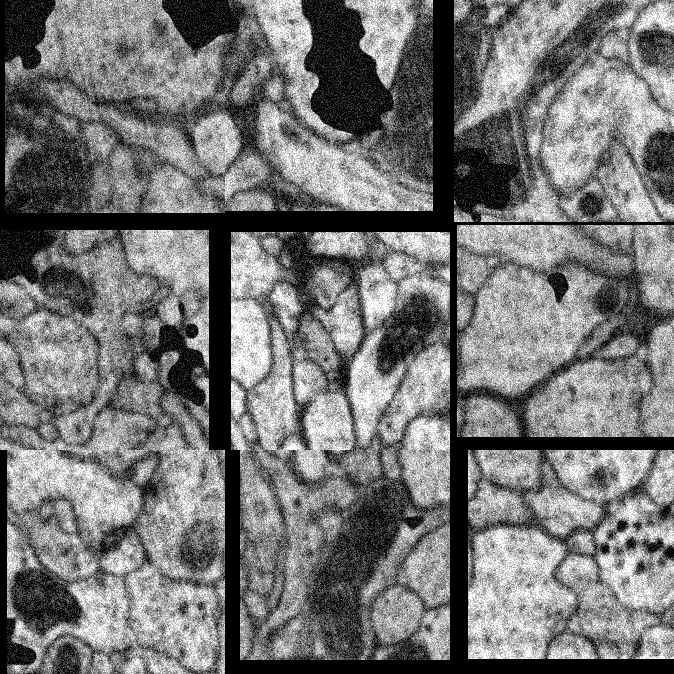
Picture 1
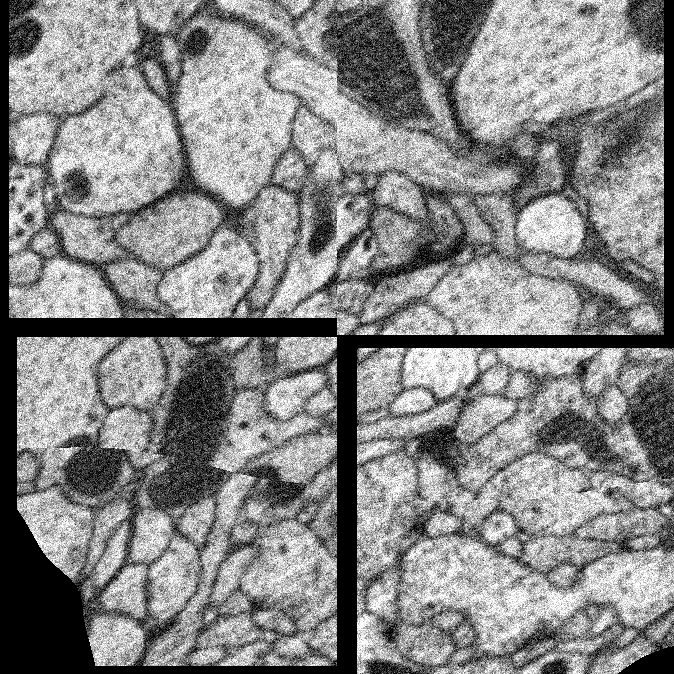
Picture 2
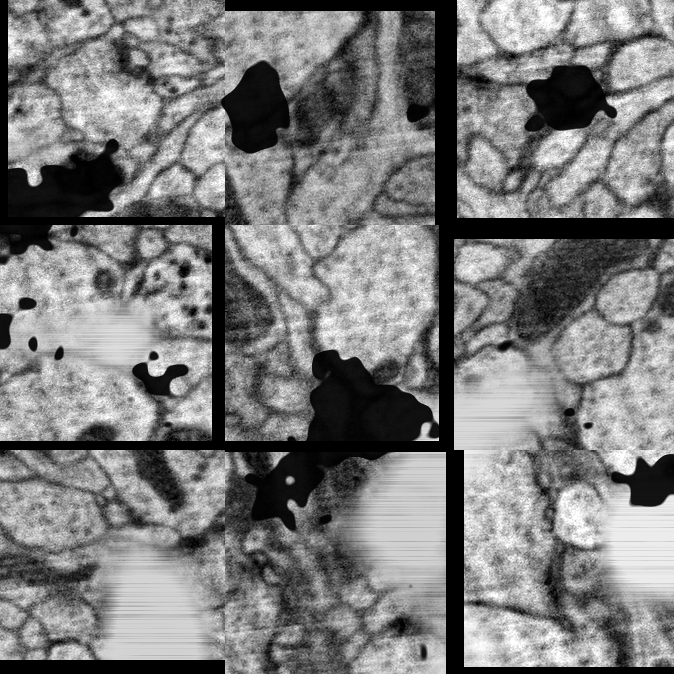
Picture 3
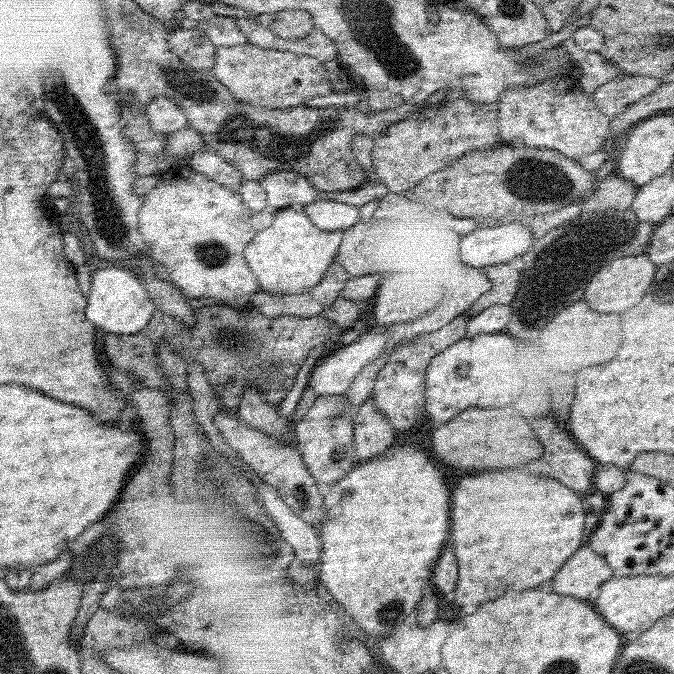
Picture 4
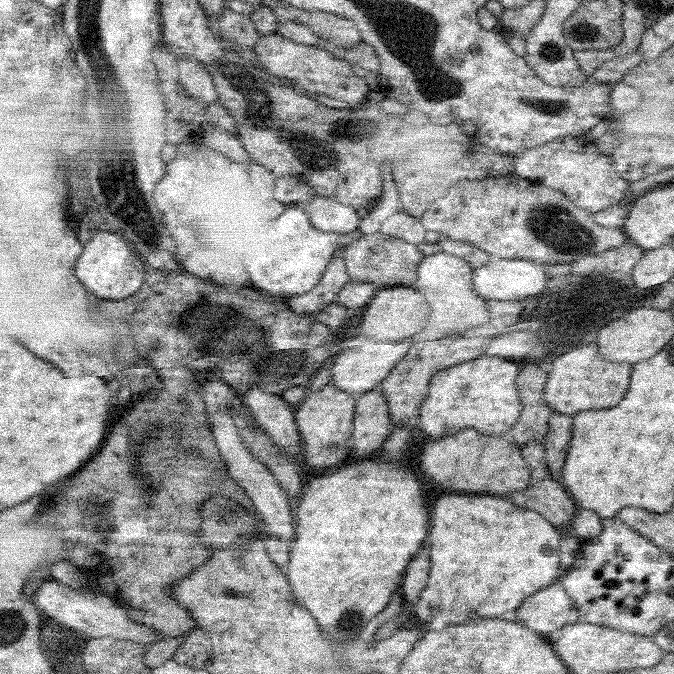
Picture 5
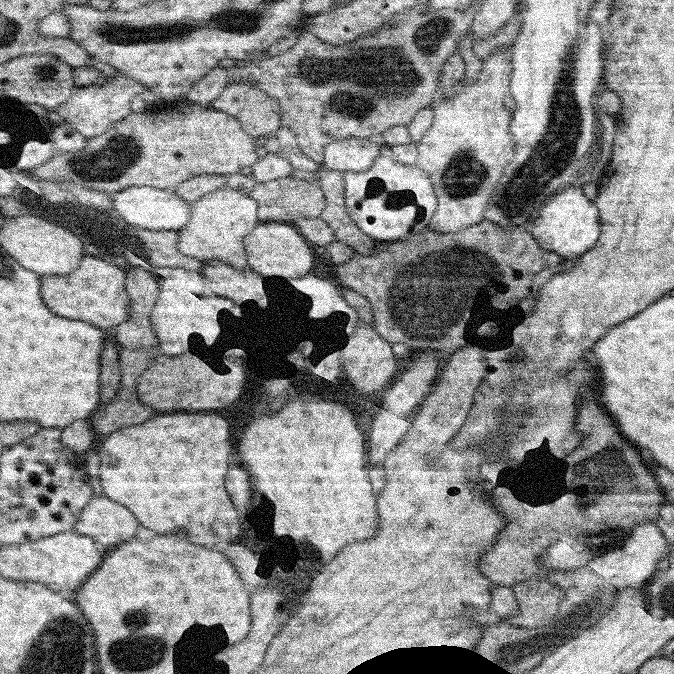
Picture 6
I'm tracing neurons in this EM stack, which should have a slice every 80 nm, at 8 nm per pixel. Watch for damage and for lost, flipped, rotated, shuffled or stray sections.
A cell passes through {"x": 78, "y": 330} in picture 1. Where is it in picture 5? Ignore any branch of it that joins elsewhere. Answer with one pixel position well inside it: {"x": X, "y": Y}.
{"x": 314, "y": 70}

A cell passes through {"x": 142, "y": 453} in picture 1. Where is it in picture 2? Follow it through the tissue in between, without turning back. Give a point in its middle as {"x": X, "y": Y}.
{"x": 437, "y": 485}

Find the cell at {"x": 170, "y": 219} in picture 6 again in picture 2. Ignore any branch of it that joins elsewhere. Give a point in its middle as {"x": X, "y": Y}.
{"x": 284, "y": 398}

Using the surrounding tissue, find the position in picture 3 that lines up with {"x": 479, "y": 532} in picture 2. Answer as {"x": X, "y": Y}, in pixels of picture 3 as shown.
{"x": 132, "y": 515}

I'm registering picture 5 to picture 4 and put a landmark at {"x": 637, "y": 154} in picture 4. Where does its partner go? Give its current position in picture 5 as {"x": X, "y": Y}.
{"x": 651, "y": 217}

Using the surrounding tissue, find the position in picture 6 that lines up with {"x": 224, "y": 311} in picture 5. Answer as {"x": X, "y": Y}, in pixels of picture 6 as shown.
{"x": 446, "y": 257}

